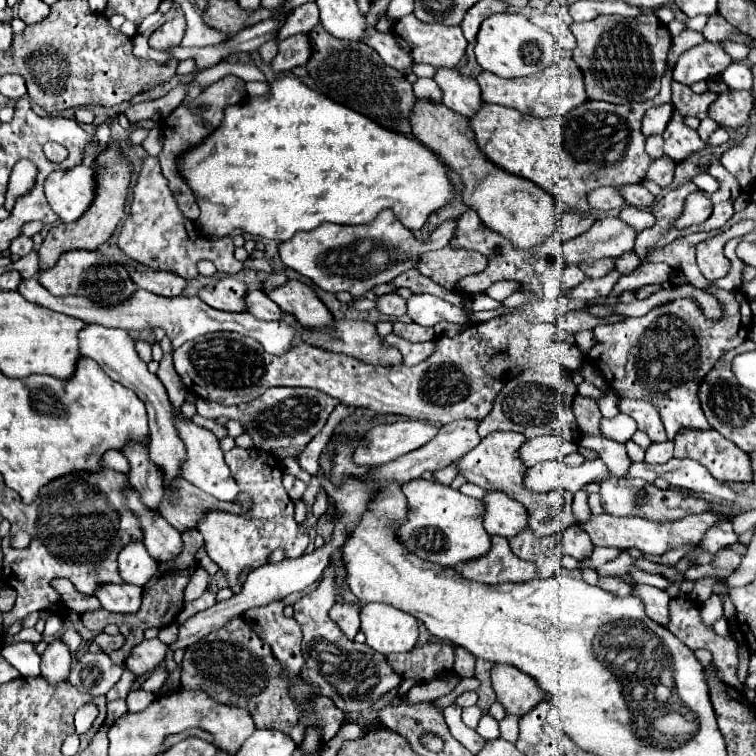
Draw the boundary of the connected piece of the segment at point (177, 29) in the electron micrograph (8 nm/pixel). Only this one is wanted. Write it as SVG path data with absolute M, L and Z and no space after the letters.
M175 17L151 33L149 45L153 49L177 47L183 39L183 33L185 33L185 17Z

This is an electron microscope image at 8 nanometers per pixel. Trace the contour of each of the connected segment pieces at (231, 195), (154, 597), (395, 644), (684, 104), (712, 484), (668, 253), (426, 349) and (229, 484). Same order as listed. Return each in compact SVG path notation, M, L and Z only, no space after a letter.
M279 77L269 85L269 93L241 105L231 105L225 111L221 127L201 141L193 153L185 153L181 177L197 193L201 209L199 225L213 239L241 229L253 237L287 241L297 231L311 231L323 223L369 223L387 207L395 211L395 217L407 229L417 231L429 213L453 199L447 167L433 151L411 137L379 127L361 113L337 105L329 97L309 89L297 77Z
M187 531L187 533L183 533L183 543L185 543L185 545L183 545L183 553L181 553L177 559L165 563L165 571L159 571L159 573L143 587L143 605L141 605L141 609L139 609L135 615L117 615L117 613L109 613L109 611L105 611L105 609L99 609L99 611L93 611L93 613L85 613L85 617L81 619L85 627L95 629L95 631L103 631L103 627L107 627L109 623L113 623L113 625L119 627L119 631L125 635L125 644L117 651L113 651L109 654L110 659L116 665L124 668L124 661L131 652L131 649L133 649L137 643L143 641L143 631L145 631L145 629L149 629L149 627L161 629L161 627L167 625L167 621L173 623L173 621L177 619L179 611L183 609L183 589L185 589L185 585L189 583L189 577L193 575L193 571L195 571L195 567L197 567L195 553L197 553L197 549L203 545L201 533L199 533L199 531Z
M367 603L361 609L361 631L375 651L383 655L405 653L417 643L419 623L391 605Z
M673 81L673 105L675 105L675 111L681 113L683 117L693 115L697 119L705 119L707 109L715 99L717 99L717 95L713 91L707 91L703 95L695 95L687 85Z
M671 459L663 465L649 465L645 461L633 463L625 478L641 478L653 483L657 477L667 479L671 487L679 487L679 489L687 489L695 493L707 493L723 501L735 503L735 493L725 483L713 479L711 473L693 459Z
M693 233L687 237L681 237L665 247L655 245L649 253L649 263L667 263L675 273L683 273L685 279L697 287L697 289L707 289L711 283L705 281L703 273L697 267L695 261L695 245L703 239L711 237L711 233Z
M391 333L391 339L385 339L385 345L393 345L399 349L399 353L403 355L403 361L401 365L417 365L421 359L427 359L433 351L433 341L425 341L425 343L409 343L405 339L401 341L393 341L393 333Z
M175 417L175 425L177 425L177 429L179 429L179 435L181 435L185 447L187 447L187 461L183 463L181 477L185 477L185 481L193 483L195 487L203 489L205 493L213 495L215 499L237 503L239 487L237 487L237 483L233 481L233 477L231 477L231 473L229 473L229 467L225 465L223 451L221 451L221 447L219 447L219 439L213 437L213 433L209 433L207 429L197 427L197 425L195 425L193 421L189 421L189 419L177 419L177 417Z

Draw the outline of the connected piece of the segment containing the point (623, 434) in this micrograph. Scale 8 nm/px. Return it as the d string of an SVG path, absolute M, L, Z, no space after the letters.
M619 413L613 419L601 421L601 435L617 443L627 443L635 431L637 431L637 423L629 415L623 415L623 413Z

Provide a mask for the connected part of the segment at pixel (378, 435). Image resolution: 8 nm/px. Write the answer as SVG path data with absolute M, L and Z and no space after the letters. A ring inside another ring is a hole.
M397 421L391 425L375 425L365 435L365 445L359 445L353 461L357 465L383 465L401 455L407 455L429 443L439 433L437 425L425 421Z

